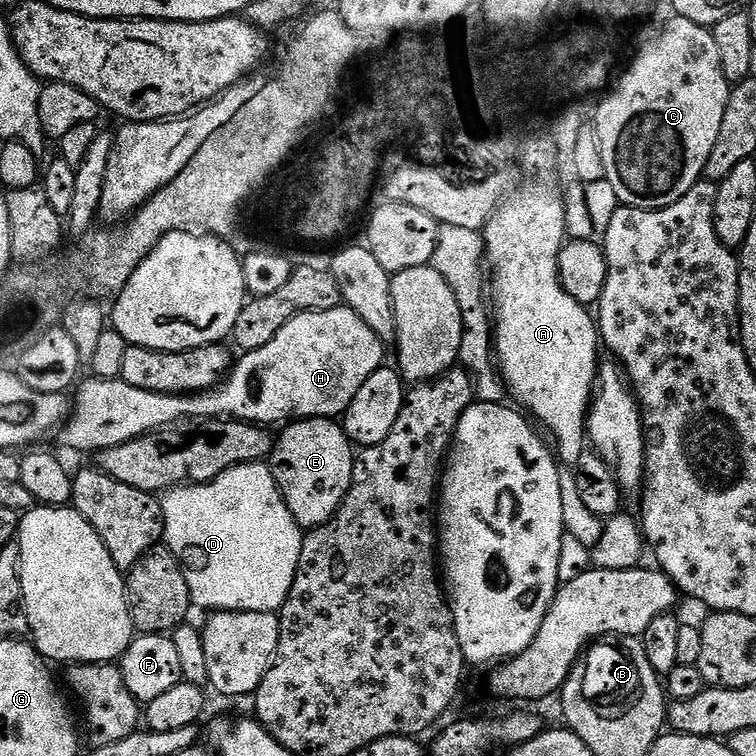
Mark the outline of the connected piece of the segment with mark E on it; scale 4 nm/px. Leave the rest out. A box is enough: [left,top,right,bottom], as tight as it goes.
[270,416,356,529]

